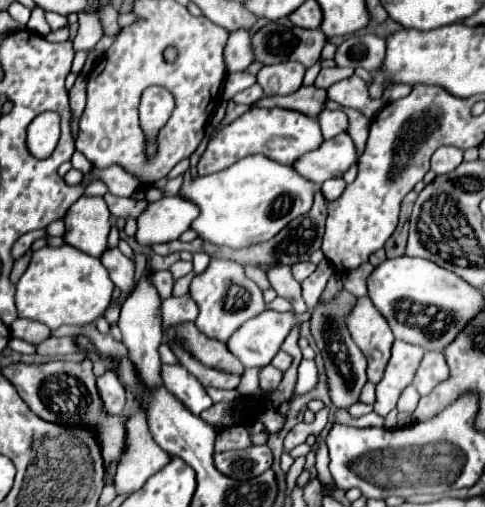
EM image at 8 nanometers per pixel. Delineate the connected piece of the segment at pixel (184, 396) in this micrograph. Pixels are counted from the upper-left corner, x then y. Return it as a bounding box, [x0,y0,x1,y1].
[162,364,214,416]

